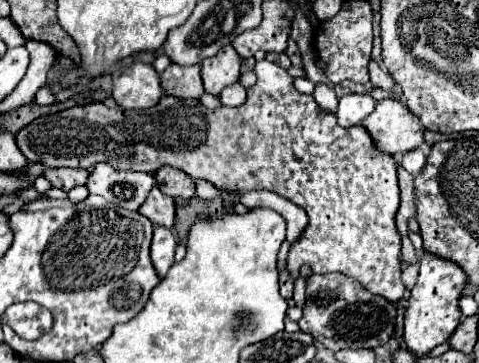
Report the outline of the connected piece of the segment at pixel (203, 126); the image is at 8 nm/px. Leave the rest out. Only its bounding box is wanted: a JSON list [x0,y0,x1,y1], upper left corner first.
[17,60,405,306]

